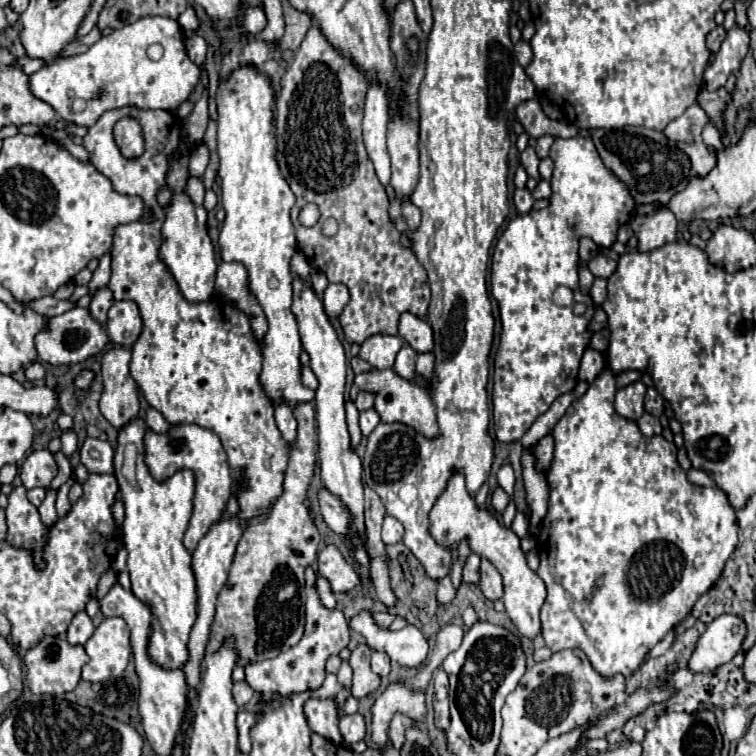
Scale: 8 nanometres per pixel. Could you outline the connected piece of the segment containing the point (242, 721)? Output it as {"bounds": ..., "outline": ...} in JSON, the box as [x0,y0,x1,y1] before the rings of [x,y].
{"bounds":[236,709,254,753],"outline":[[[240,709],[236,717],[238,727],[238,747],[242,753],[250,753],[250,727],[254,725],[254,713],[248,709]]]}

